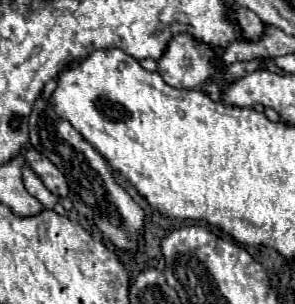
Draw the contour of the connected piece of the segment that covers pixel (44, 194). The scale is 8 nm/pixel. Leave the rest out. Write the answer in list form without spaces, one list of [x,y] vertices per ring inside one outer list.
[[[23,165],[23,183],[25,183],[25,189],[27,189],[33,197],[37,197],[47,209],[53,209],[55,203],[63,203],[63,207],[67,211],[73,208],[73,204],[69,198],[63,199],[63,197],[59,197],[59,195],[53,195],[53,193],[41,183],[41,179],[39,179],[27,165]]]

